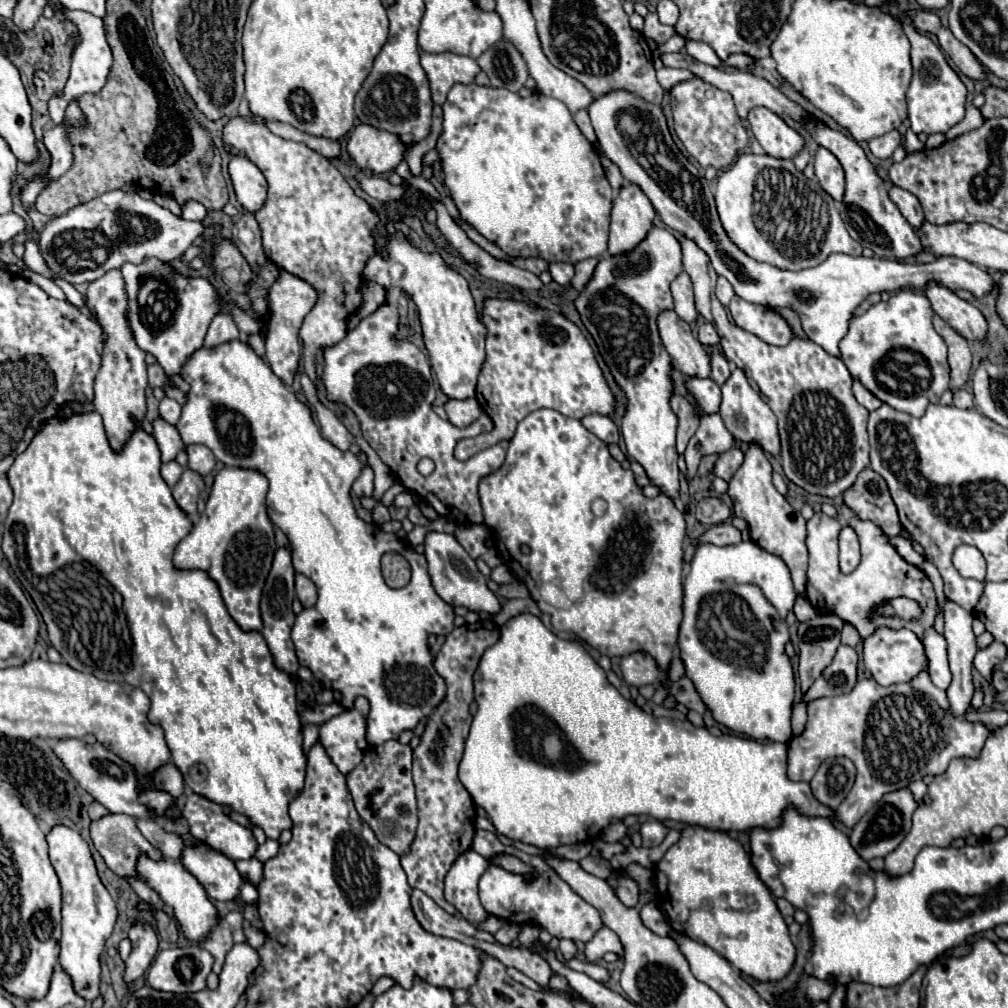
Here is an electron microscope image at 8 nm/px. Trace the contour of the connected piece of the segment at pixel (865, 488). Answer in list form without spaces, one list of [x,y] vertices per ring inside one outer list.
[[[872,468],[860,472],[856,484],[844,492],[844,502],[862,520],[880,524],[888,536],[902,536],[902,524],[898,520],[898,512],[890,498],[888,486],[884,478],[878,476]]]

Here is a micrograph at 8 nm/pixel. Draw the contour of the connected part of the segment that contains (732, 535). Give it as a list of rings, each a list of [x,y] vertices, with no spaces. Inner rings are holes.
[[[722,522],[722,524],[716,524],[712,528],[708,528],[700,538],[698,538],[698,544],[704,544],[704,542],[710,542],[710,544],[716,544],[716,546],[728,546],[728,544],[738,544],[742,540],[740,536],[740,530],[736,530],[732,524],[728,522]]]

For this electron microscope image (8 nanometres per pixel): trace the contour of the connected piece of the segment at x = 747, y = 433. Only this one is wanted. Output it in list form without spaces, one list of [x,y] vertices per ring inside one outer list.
[[[734,368],[730,378],[720,386],[722,390],[722,404],[720,404],[720,416],[726,424],[726,428],[732,432],[732,436],[738,442],[758,442],[764,452],[770,452],[778,456],[780,452],[780,440],[778,440],[778,428],[776,428],[776,416],[768,406],[764,406],[764,400],[758,396],[758,392],[748,384],[744,372],[740,368]]]

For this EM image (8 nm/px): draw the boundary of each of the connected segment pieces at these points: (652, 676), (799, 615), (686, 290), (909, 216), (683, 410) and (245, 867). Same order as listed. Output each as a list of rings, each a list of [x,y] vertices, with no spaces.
[[[632,652],[622,658],[622,676],[632,686],[644,686],[658,682],[660,666],[646,652]]]
[[[800,596],[800,598],[796,600],[796,604],[794,604],[794,614],[796,614],[796,620],[802,622],[802,620],[808,620],[808,618],[816,616],[816,610],[808,604],[808,600],[804,600],[804,598]]]
[[[682,272],[672,282],[672,296],[674,296],[674,312],[684,322],[694,322],[698,318],[698,312],[694,308],[694,294],[692,294],[692,282],[686,272]]]
[[[892,186],[888,194],[890,194],[892,202],[900,208],[900,212],[904,214],[904,218],[906,218],[916,230],[922,228],[922,224],[924,224],[926,218],[924,218],[924,210],[922,210],[918,198],[916,198],[914,194],[902,190],[902,188],[896,188],[896,186]]]
[[[674,394],[670,398],[670,406],[672,406],[672,412],[678,416],[678,454],[684,454],[690,438],[698,430],[700,416],[684,396]]]
[[[248,858],[248,860],[236,860],[234,862],[240,876],[246,878],[248,882],[252,882],[254,886],[258,886],[262,882],[262,874],[264,874],[264,864],[258,858]]]

